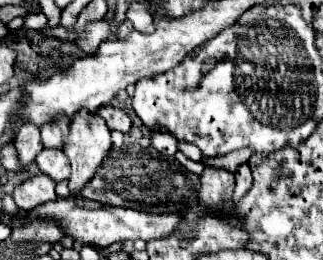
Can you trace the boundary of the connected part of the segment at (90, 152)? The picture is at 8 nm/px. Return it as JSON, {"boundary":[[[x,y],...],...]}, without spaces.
{"boundary":[[[77,111],[69,123],[63,153],[71,163],[69,189],[79,193],[85,183],[95,175],[97,167],[111,149],[111,131],[105,121],[91,111]]]}

